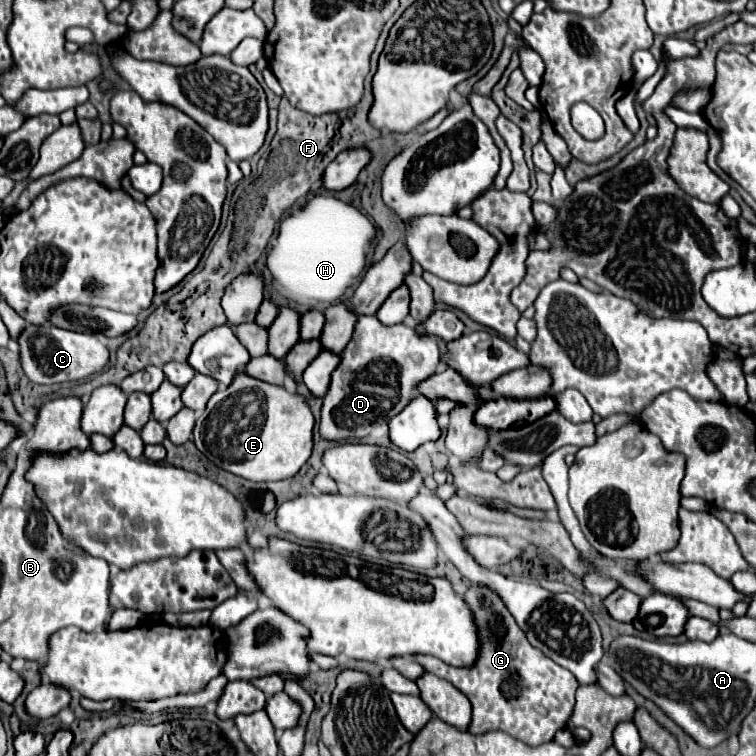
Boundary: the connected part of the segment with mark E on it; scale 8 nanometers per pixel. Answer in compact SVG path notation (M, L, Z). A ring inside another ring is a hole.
M237 372L233 382L225 390L217 390L209 398L205 412L197 418L193 440L197 448L219 468L251 482L271 482L271 480L285 480L295 476L299 468L309 460L313 450L313 426L315 426L315 416L305 396L297 392L291 394L283 386L261 382L245 372Z

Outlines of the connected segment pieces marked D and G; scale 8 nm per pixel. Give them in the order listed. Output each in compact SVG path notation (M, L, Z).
M359 316L351 342L341 354L341 364L331 376L331 386L323 398L319 432L325 440L363 438L373 424L383 424L397 416L417 394L417 384L433 376L439 368L439 348L429 336L421 336L405 324L385 326L377 316Z
M471 584L463 594L463 600L473 612L475 624L479 626L477 630L481 638L481 650L477 664L469 668L457 668L435 660L433 656L415 656L415 660L427 672L449 680L453 686L467 694L473 706L471 722L467 728L471 734L503 730L529 746L551 742L557 728L565 728L573 712L575 690L579 686L577 680L573 680L569 670L561 668L529 644L525 632L517 626L505 604L501 604L501 598L497 598L493 588Z

